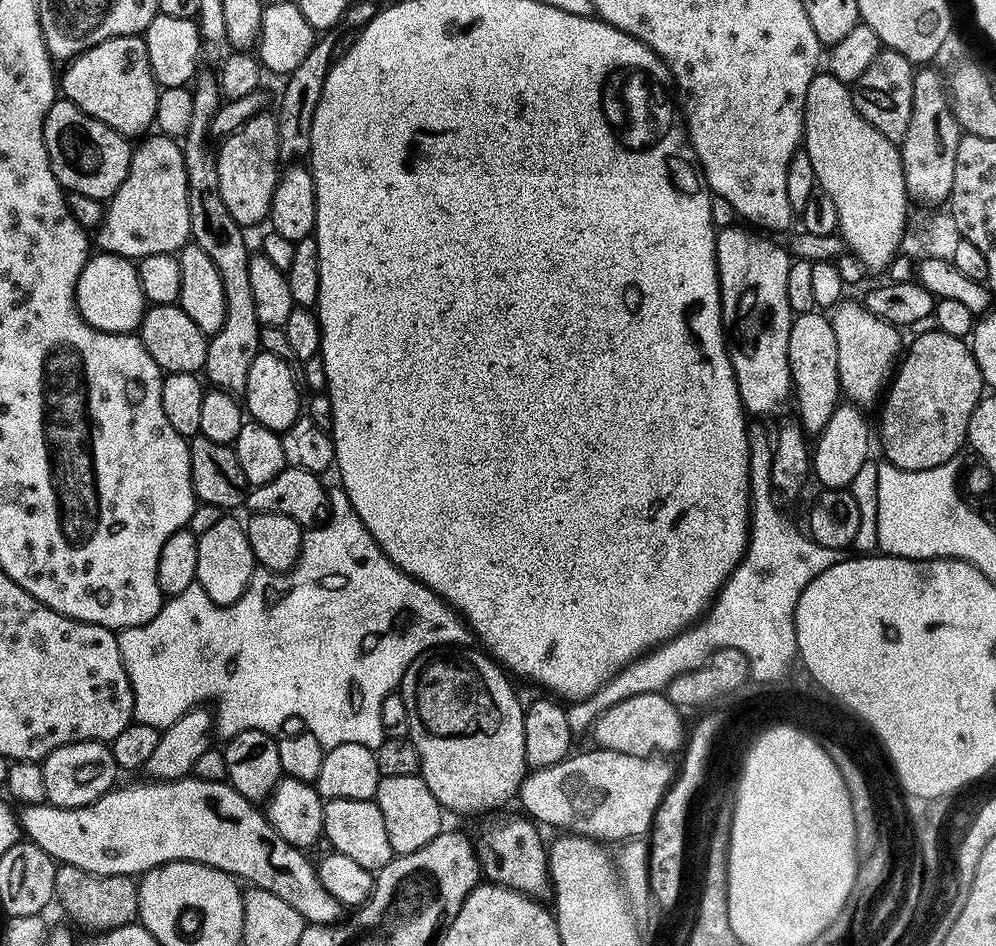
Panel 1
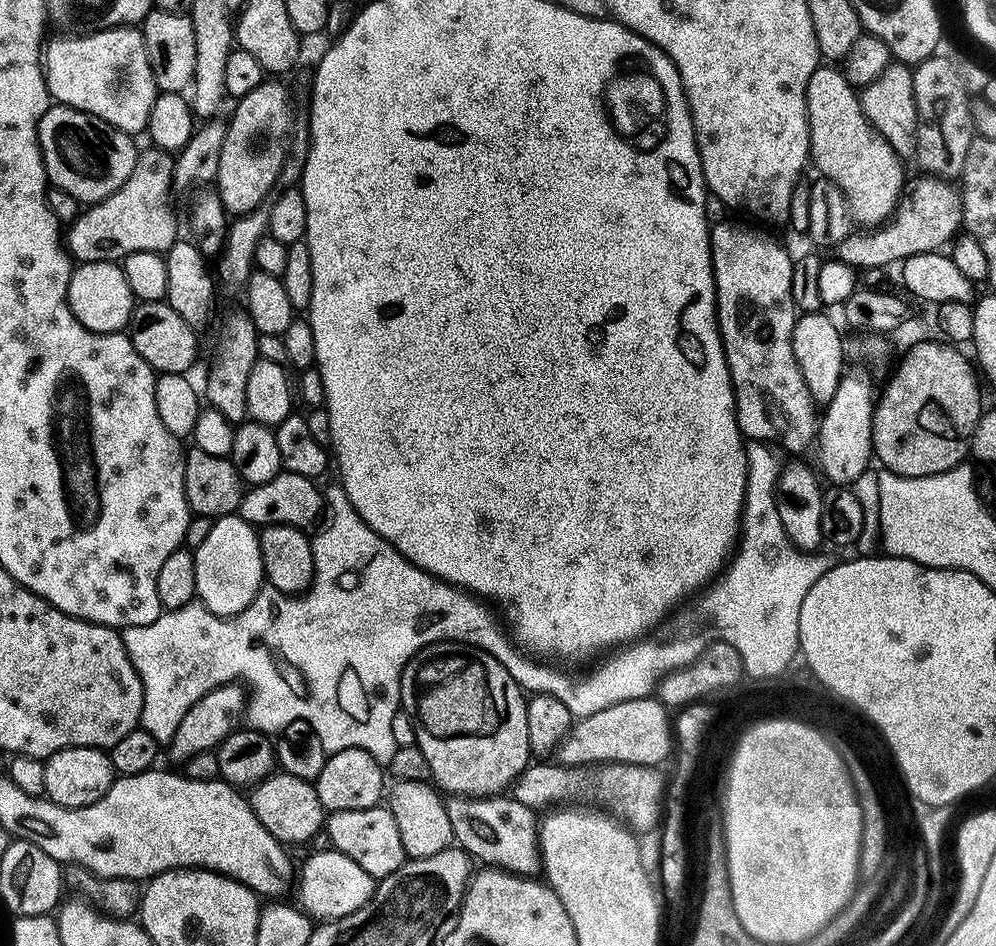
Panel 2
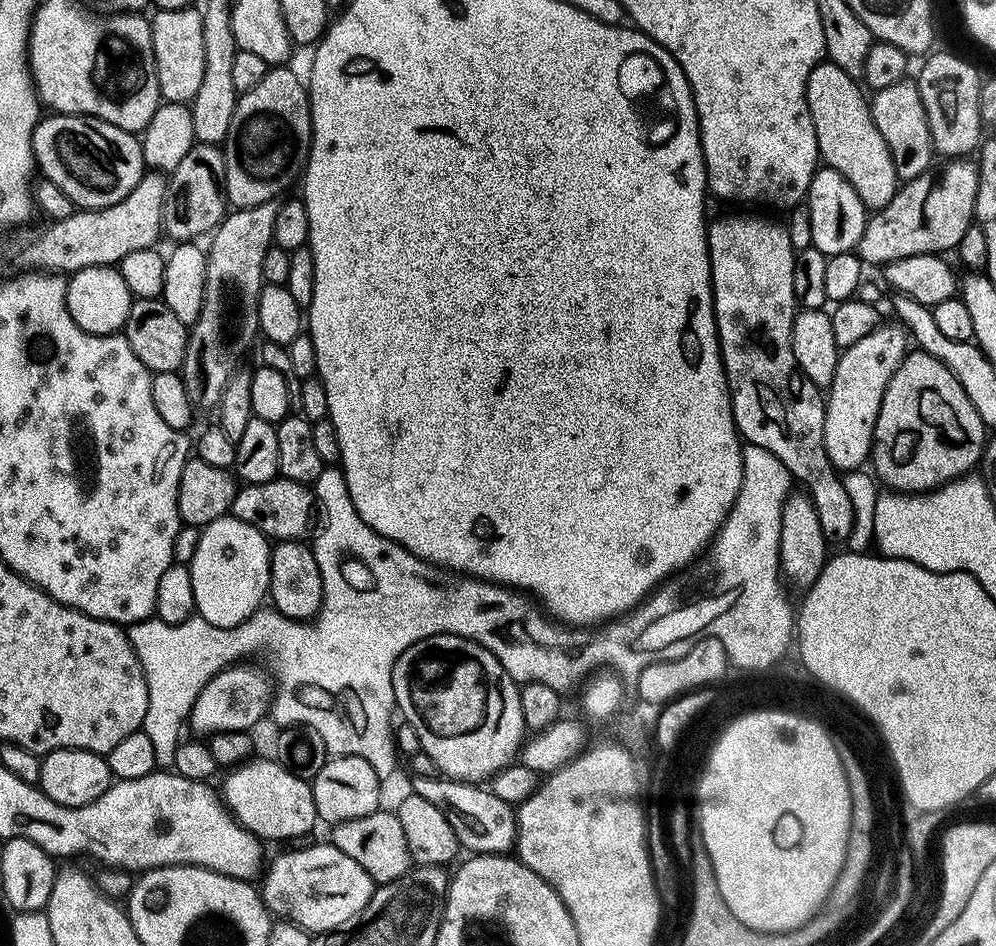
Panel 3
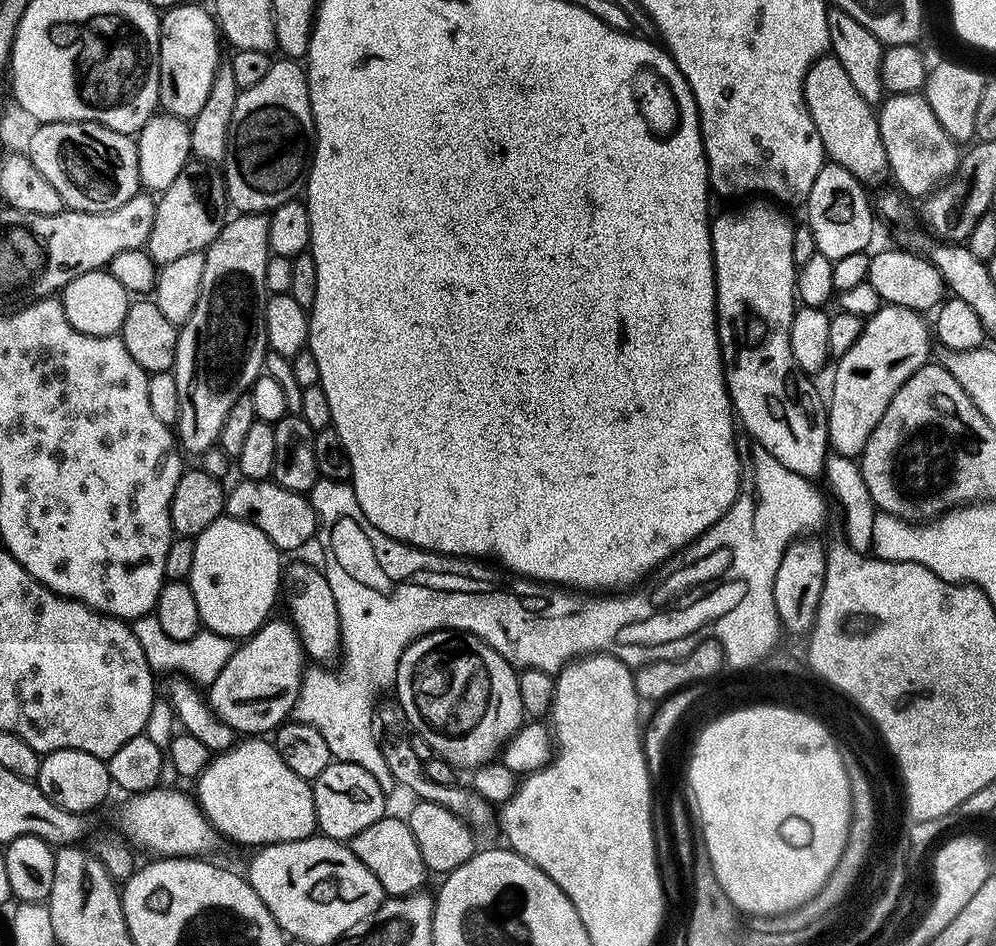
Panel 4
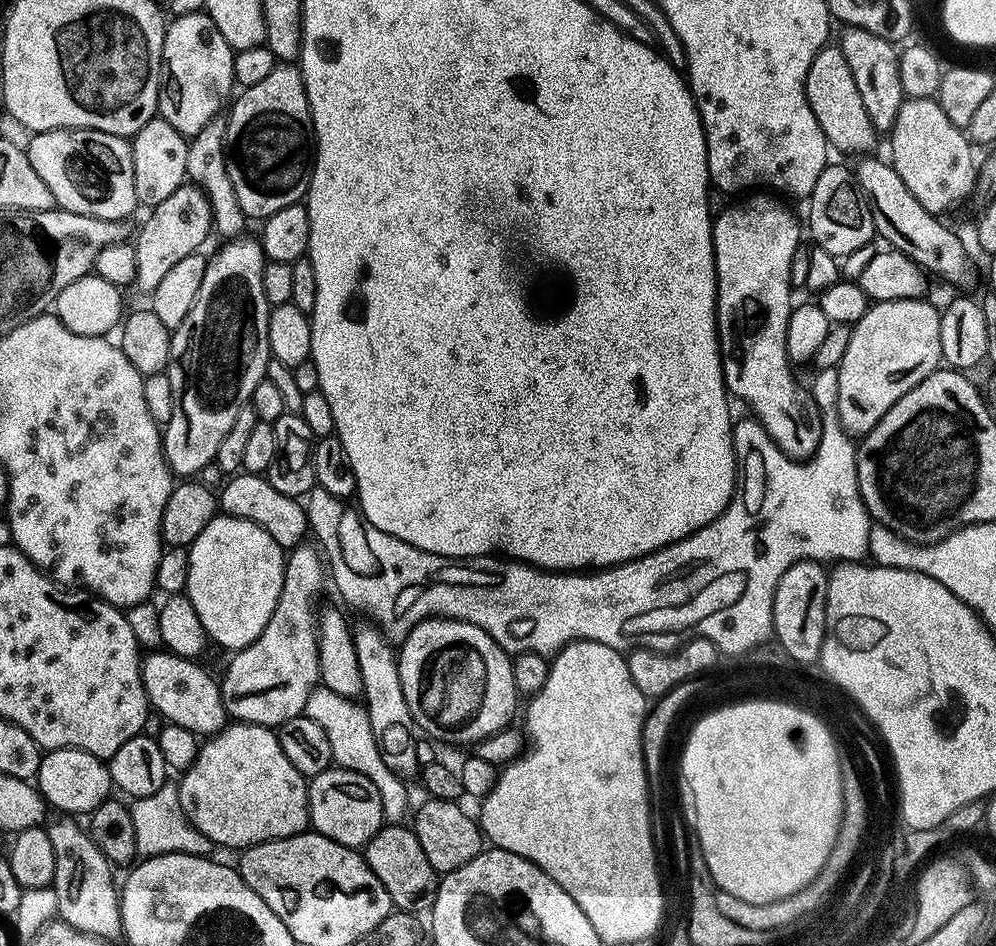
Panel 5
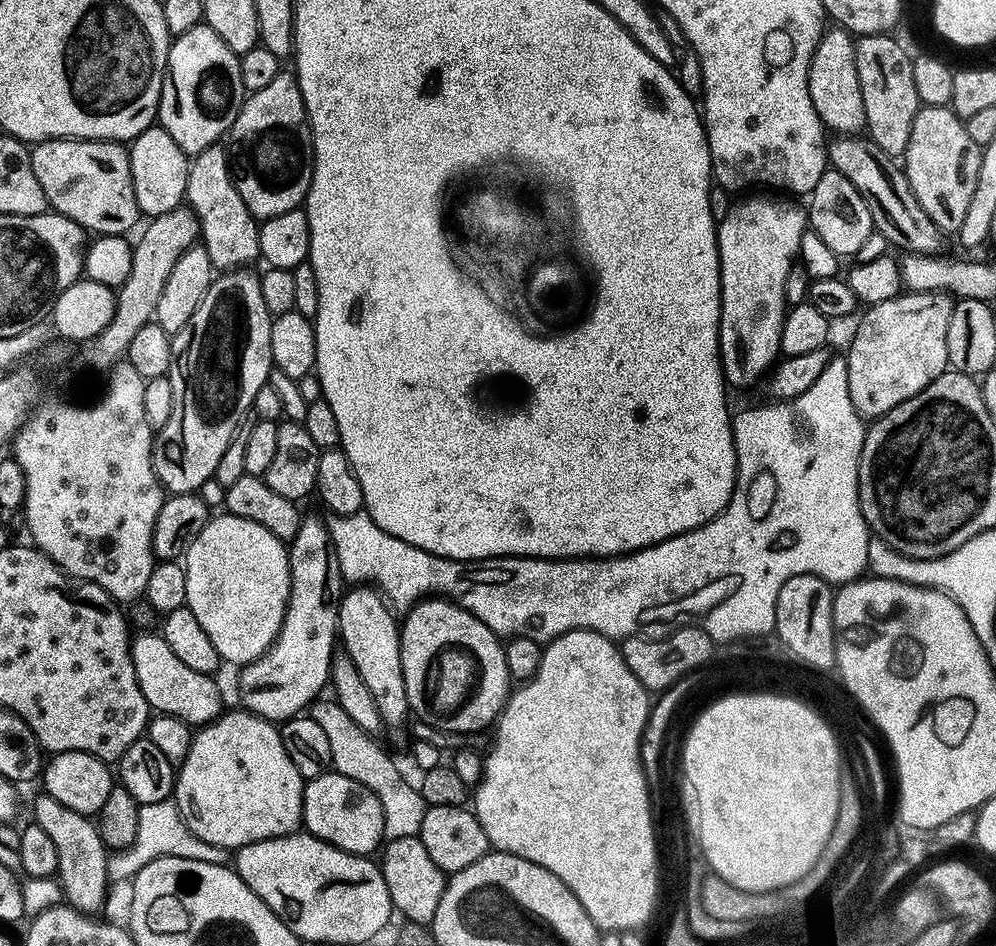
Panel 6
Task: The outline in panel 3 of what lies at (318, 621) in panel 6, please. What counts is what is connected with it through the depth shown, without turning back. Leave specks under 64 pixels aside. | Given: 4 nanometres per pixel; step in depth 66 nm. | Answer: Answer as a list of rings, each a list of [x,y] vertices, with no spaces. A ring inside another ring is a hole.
[[[237,662],[232,665],[230,668],[223,668],[214,678],[210,678],[210,682],[206,682],[206,686],[202,686],[202,694],[198,694],[196,696],[196,701],[192,704],[192,709],[190,710],[190,714],[188,715],[188,719],[186,721],[187,727],[189,729],[193,728],[193,733],[199,734],[201,737],[208,738],[211,737],[213,732],[248,732],[252,730],[252,727],[255,726],[256,723],[259,722],[260,719],[267,717],[269,715],[271,706],[272,706],[272,697],[274,695],[274,684],[270,679],[269,673],[265,671],[263,667],[255,668],[255,663],[252,662]]]

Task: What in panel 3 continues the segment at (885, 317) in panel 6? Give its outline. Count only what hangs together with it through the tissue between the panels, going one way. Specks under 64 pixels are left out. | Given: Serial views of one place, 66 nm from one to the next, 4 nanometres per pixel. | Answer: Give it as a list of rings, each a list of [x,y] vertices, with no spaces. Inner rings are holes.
[[[881,323],[880,327],[866,334],[866,338],[841,351],[836,373],[826,392],[824,449],[833,468],[844,474],[863,469],[871,457],[872,435],[884,391],[897,366],[910,351],[908,332],[903,327],[892,324]]]

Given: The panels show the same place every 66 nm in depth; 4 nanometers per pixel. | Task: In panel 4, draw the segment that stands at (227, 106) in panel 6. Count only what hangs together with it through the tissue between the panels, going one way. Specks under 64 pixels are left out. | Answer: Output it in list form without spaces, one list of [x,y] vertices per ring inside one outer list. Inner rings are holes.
[[[178,2],[167,9],[160,18],[160,103],[163,111],[191,122],[206,106],[206,98],[210,98],[210,90],[218,83],[216,71],[220,68],[220,44],[222,33],[217,25],[215,15],[208,12],[200,4],[184,4]]]

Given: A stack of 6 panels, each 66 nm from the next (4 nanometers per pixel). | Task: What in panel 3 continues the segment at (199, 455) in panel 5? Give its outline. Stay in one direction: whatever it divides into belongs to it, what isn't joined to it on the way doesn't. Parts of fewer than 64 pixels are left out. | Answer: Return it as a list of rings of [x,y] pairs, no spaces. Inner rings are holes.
[[[271,200],[262,202],[258,206],[237,208],[225,215],[211,237],[213,240],[207,249],[207,278],[202,314],[189,329],[186,358],[180,371],[188,397],[197,407],[213,409],[219,403],[222,390],[228,384],[229,378],[237,371],[236,364],[258,338],[260,328],[258,298],[261,297],[261,290],[265,283],[262,262],[266,252],[273,245],[274,221],[280,206],[280,200]]]

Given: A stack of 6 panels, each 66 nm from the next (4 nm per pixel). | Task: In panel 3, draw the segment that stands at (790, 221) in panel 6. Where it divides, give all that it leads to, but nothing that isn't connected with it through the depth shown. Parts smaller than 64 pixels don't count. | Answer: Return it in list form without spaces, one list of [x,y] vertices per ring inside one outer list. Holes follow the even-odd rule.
[[[724,216],[721,220],[708,224],[708,257],[712,263],[712,304],[716,307],[716,335],[720,338],[720,356],[724,359],[724,374],[728,378],[728,391],[732,394],[732,417],[736,430],[751,447],[761,448],[774,454],[777,464],[793,481],[801,480],[805,484],[807,495],[811,496],[821,518],[828,516],[831,504],[847,506],[850,494],[846,494],[843,479],[833,468],[830,458],[824,449],[824,405],[825,397],[814,382],[806,379],[803,372],[796,366],[794,350],[792,349],[792,327],[798,311],[794,294],[794,266],[797,253],[790,242],[790,234],[783,223],[775,224],[772,220],[763,220],[760,216]]]

